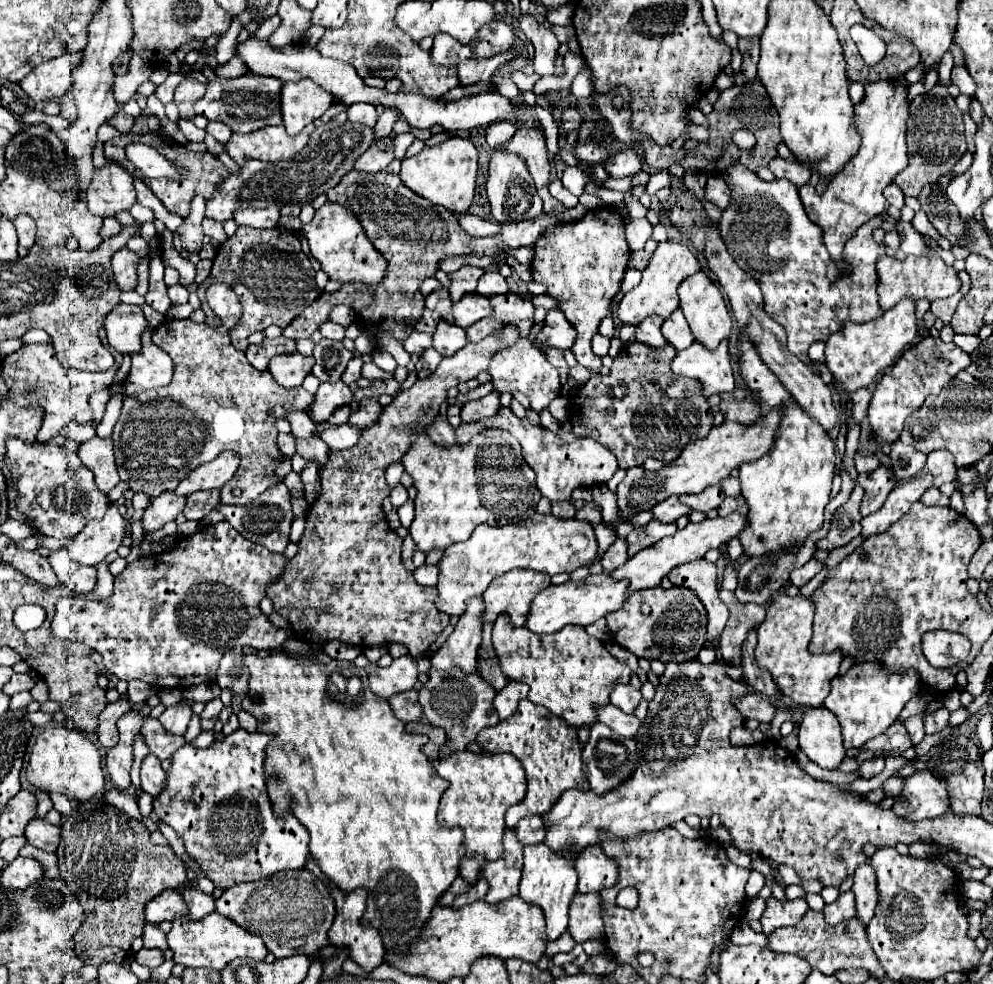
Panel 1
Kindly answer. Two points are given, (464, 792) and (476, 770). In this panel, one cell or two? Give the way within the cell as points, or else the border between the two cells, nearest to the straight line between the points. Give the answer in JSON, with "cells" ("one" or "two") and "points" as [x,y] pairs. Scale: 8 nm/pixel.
{"cells":"one","points":[[470,790]]}

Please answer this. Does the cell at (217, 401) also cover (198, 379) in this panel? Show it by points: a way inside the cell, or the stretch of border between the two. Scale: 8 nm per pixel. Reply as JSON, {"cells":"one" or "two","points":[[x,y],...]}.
{"cells":"one","points":[[212,388]]}

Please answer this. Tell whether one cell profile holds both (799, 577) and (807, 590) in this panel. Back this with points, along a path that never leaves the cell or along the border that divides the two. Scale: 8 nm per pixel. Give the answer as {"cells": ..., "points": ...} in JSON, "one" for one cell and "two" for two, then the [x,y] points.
{"cells":"two","points":[[800,588],[806,585],[823,569]]}

